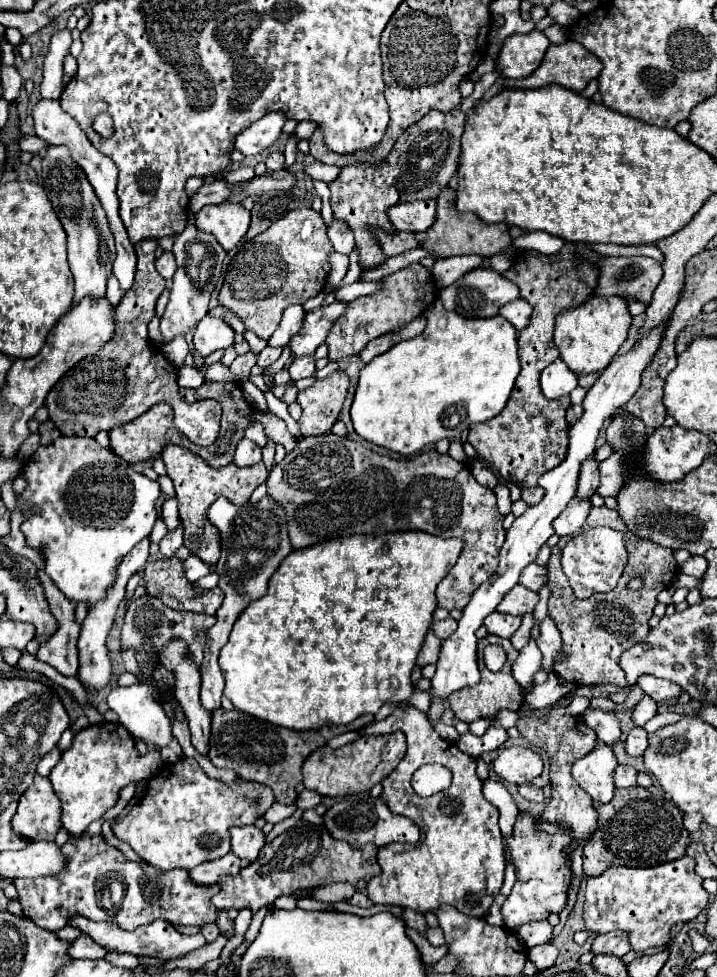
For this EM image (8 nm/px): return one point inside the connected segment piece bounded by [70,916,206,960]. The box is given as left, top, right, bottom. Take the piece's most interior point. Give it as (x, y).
(161, 940)

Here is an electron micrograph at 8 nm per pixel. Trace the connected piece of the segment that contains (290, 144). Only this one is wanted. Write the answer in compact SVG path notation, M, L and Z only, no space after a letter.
M292 133L288 138L284 150L284 155L285 155L284 168L291 166L296 161L296 152L298 150L297 145L298 145L298 140L296 139L294 133Z

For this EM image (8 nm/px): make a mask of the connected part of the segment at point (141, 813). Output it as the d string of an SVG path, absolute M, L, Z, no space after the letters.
M182 758L176 764L162 766L158 774L152 780L148 780L146 790L148 792L142 796L142 800L138 800L134 808L122 820L116 822L114 834L118 840L126 842L140 858L144 858L148 864L160 870L172 870L172 868L190 870L202 862L216 860L228 854L230 852L230 834L228 834L230 826L254 824L254 820L258 816L264 816L264 812L274 802L274 794L272 790L268 790L268 786L246 782L246 780L242 780L240 784L224 784L224 782L212 780L192 758Z

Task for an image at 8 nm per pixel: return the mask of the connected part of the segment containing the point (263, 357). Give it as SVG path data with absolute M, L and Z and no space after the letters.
M266 346L260 354L258 354L258 366L260 368L268 368L270 364L274 364L282 354L282 348L272 348L272 346Z

